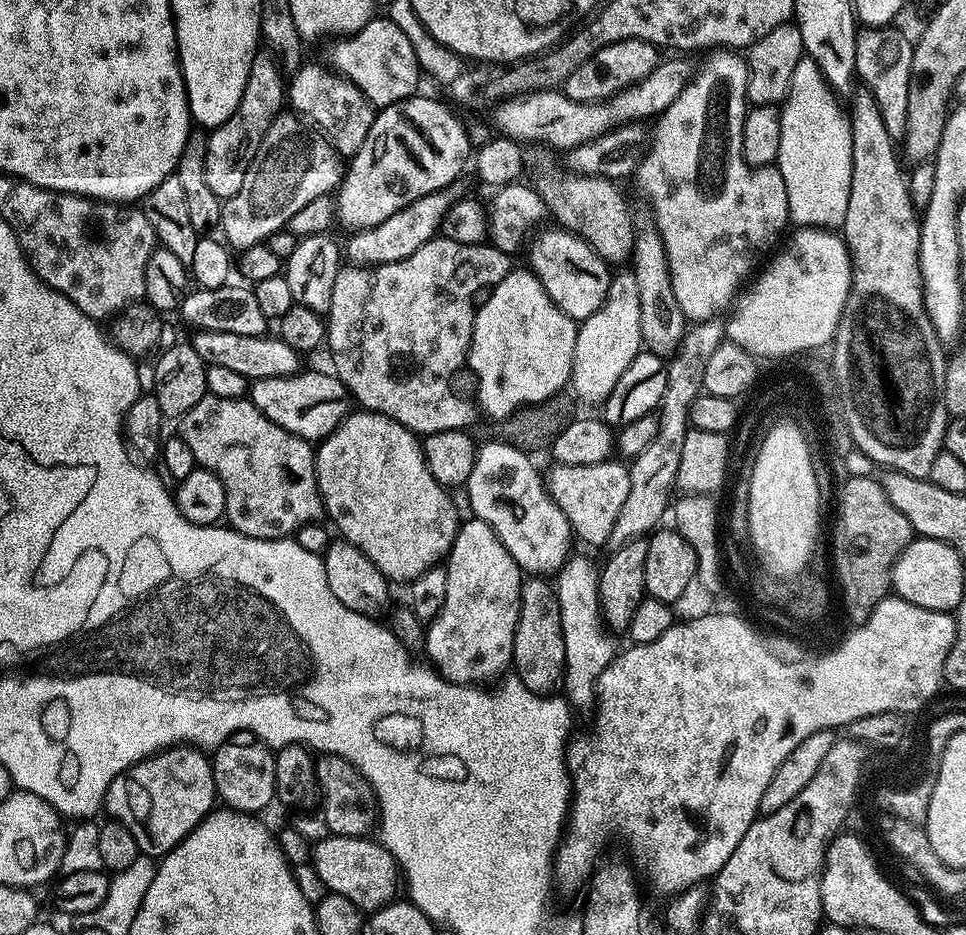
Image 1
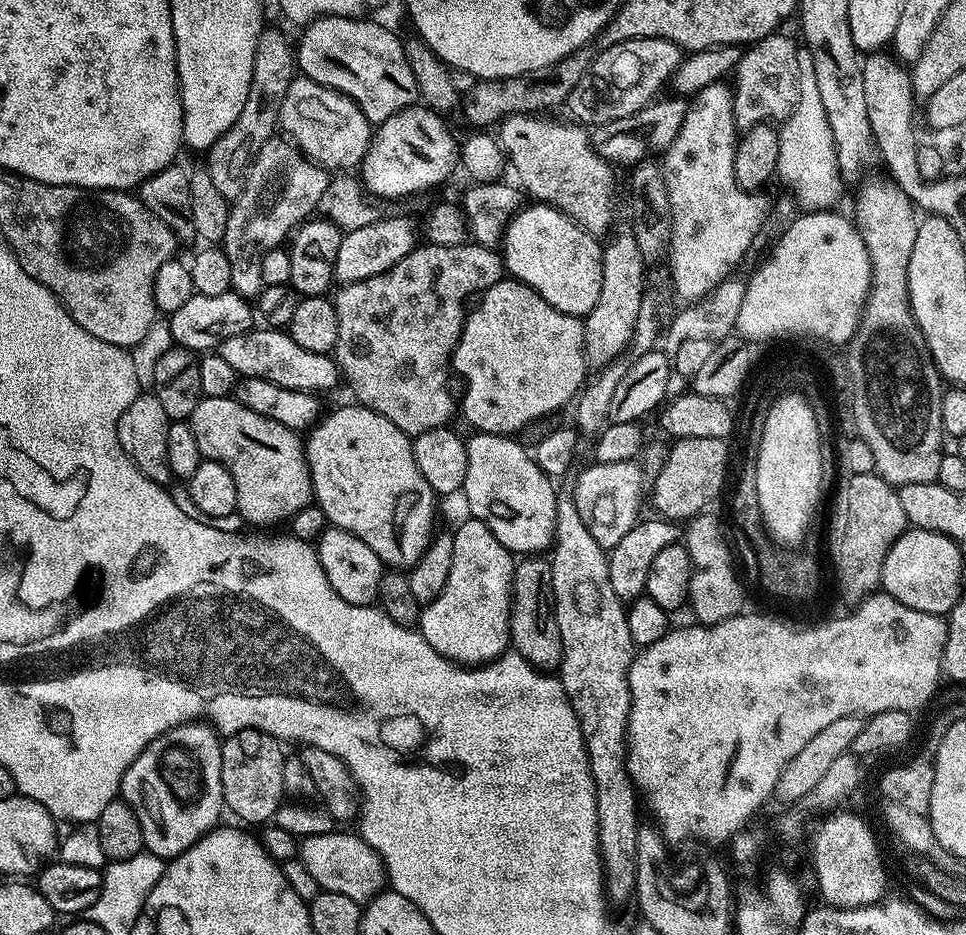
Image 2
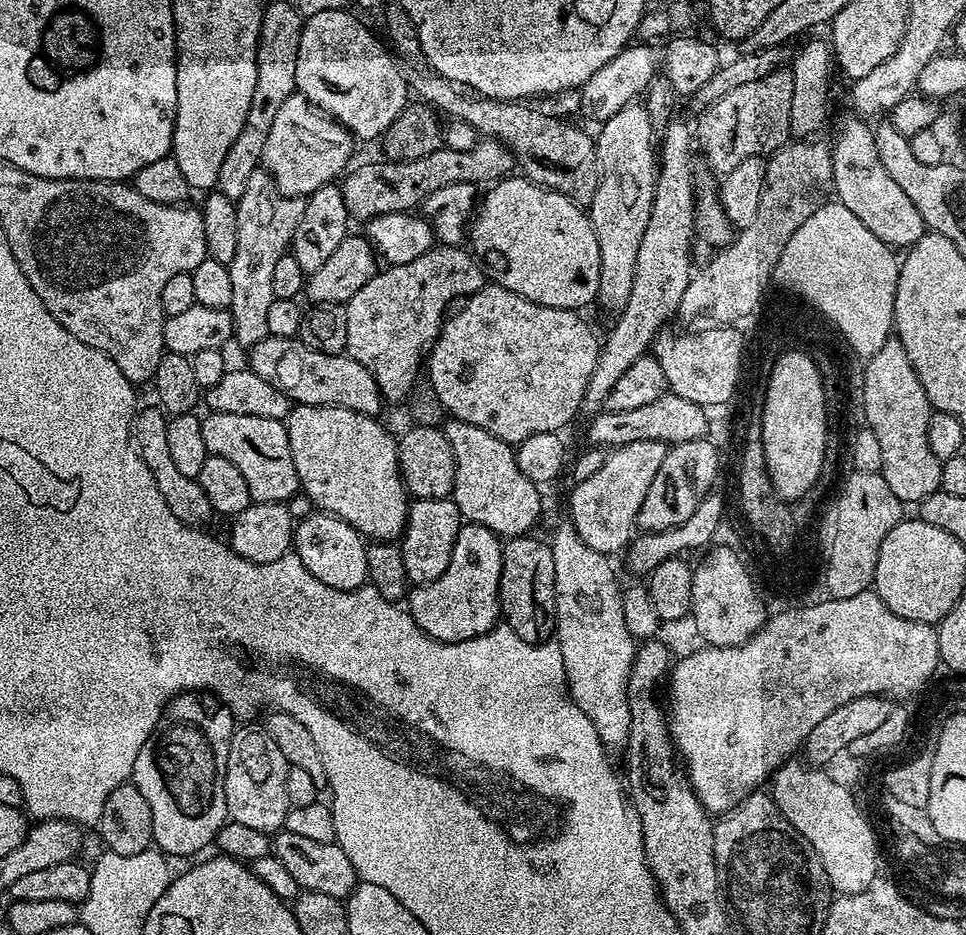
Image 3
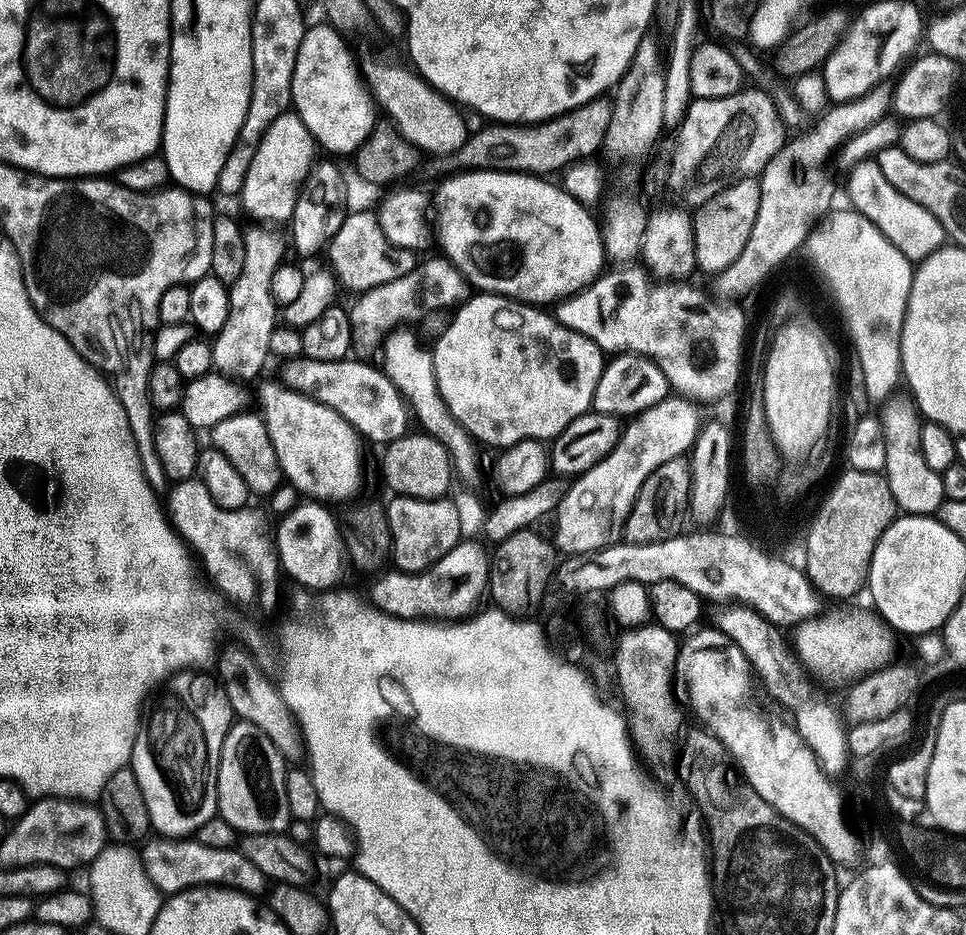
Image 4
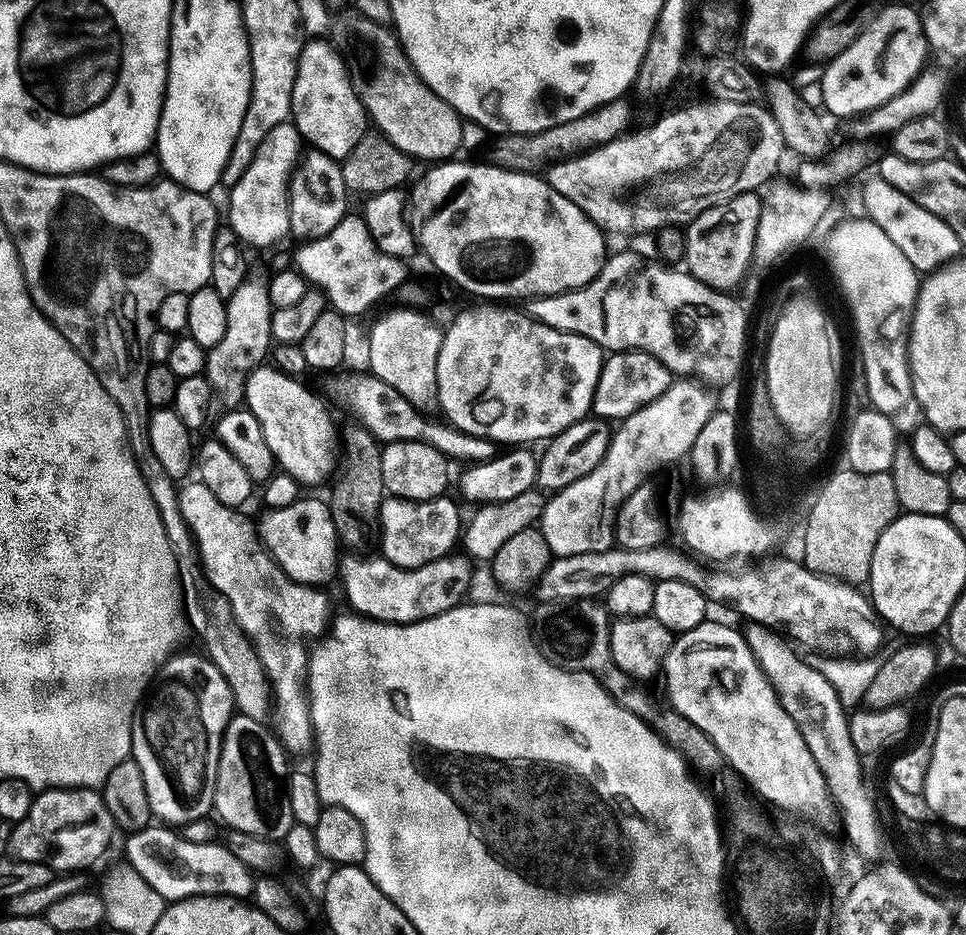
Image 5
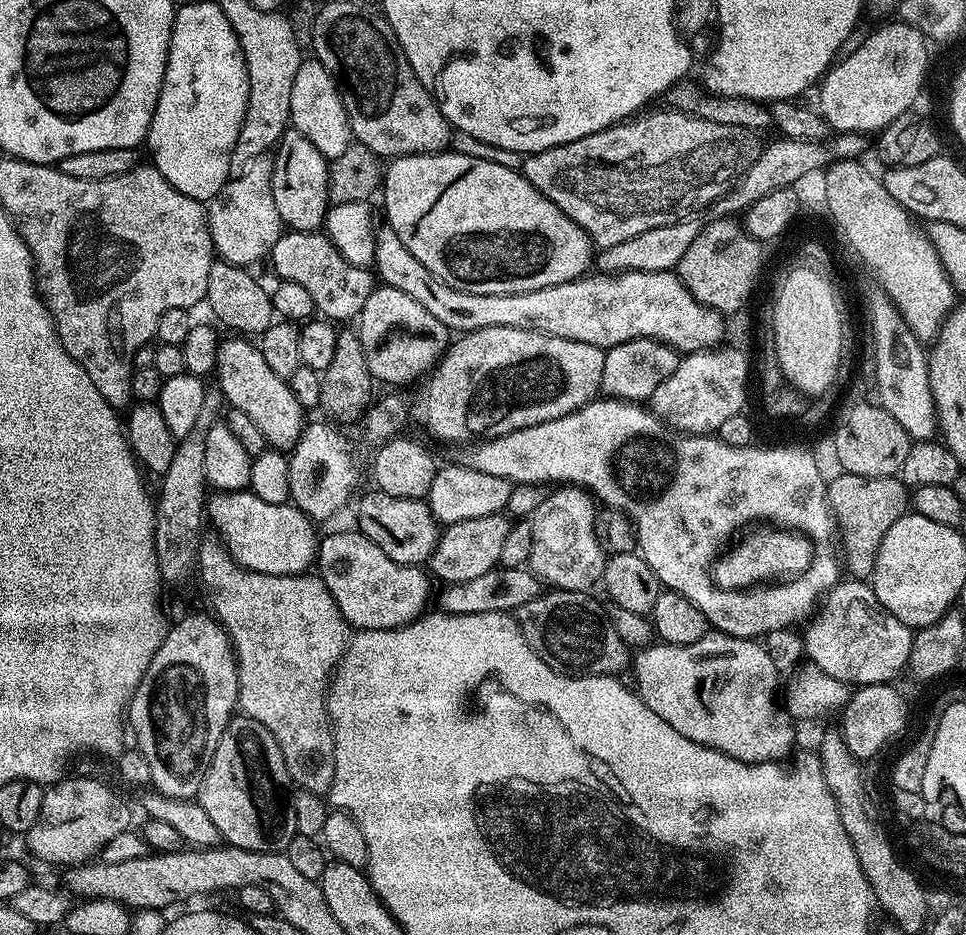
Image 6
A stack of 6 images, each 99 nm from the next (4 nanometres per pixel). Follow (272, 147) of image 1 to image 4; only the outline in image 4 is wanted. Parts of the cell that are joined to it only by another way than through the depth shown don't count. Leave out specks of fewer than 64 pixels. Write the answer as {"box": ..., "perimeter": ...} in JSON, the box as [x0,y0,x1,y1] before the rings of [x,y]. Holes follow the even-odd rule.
{"box":[211,226,286,382],"perimeter":[[[254,226],[258,228],[248,228],[245,231],[246,238],[246,259],[242,265],[242,274],[238,274],[236,281],[230,285],[228,297],[230,298],[230,314],[226,314],[226,326],[215,333],[211,341],[212,353],[214,354],[213,369],[221,372],[224,376],[231,376],[233,380],[249,382],[264,368],[268,356],[272,352],[272,335],[278,327],[278,305],[271,294],[271,278],[278,270],[280,264],[285,263],[284,244],[286,248],[286,236],[280,232],[275,232],[272,226]]]}

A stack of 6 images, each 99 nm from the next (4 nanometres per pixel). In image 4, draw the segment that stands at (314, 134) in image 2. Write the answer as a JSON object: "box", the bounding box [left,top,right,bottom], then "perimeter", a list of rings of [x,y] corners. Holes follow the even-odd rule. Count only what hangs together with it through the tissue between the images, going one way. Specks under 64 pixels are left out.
{"box":[239,110,318,221],"perimeter":[[[289,110],[278,118],[274,118],[270,130],[266,130],[266,134],[262,134],[262,142],[258,142],[258,151],[254,153],[254,162],[250,162],[250,170],[246,173],[246,182],[239,194],[239,199],[244,200],[245,210],[258,219],[255,221],[291,221],[300,187],[304,184],[308,171],[311,170],[313,164],[317,163],[318,156],[316,156],[316,152],[318,153],[316,139],[310,134],[310,130],[306,130],[302,118],[298,118],[295,111]]]}

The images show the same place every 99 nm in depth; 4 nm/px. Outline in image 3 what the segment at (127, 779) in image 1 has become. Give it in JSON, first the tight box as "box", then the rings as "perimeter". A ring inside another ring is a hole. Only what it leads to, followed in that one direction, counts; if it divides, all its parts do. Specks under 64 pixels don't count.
{"box":[131,692,234,856],"perimeter":[[[180,692],[164,705],[160,723],[146,738],[142,750],[132,767],[131,783],[142,790],[142,798],[150,805],[150,818],[154,818],[152,839],[155,847],[172,856],[192,856],[216,839],[218,830],[228,820],[224,797],[224,775],[228,743],[232,741],[234,717],[224,703],[211,692]]]}

